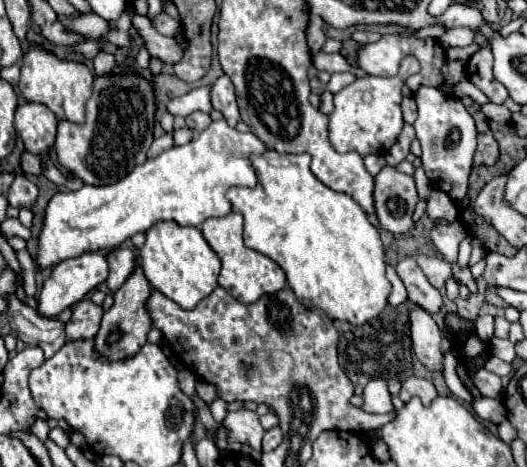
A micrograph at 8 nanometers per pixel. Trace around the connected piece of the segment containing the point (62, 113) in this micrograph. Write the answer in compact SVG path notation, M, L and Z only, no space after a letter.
M31 48L21 60L19 90L27 102L45 104L57 120L85 124L85 104L93 92L93 74L77 62L61 62L51 52Z

